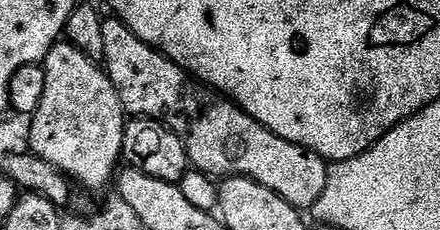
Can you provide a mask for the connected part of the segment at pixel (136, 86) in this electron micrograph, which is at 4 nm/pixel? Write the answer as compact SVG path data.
M114 16L104 17L101 40L105 44L102 65L111 77L113 88L124 111L131 118L152 118L169 127L179 137L194 169L216 179L248 178L269 192L277 192L281 200L293 204L300 212L310 211L321 200L327 183L328 161L309 152L309 148L293 144L265 128L229 98L192 78L172 58L166 58L141 40Z

